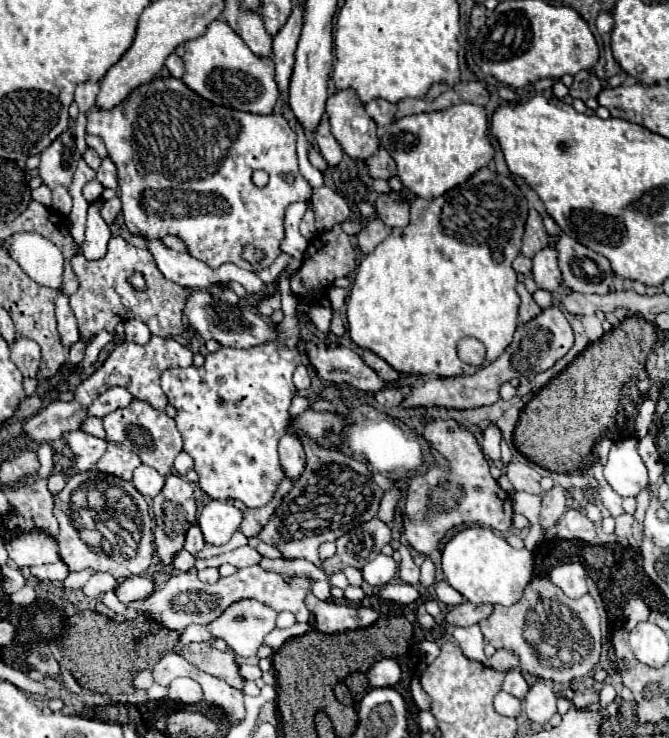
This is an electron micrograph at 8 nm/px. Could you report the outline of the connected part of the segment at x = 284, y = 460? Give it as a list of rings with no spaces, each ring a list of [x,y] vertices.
[[[286,431],[278,443],[278,453],[280,453],[282,469],[286,471],[286,477],[298,479],[300,473],[304,471],[304,447],[300,437],[292,431]]]

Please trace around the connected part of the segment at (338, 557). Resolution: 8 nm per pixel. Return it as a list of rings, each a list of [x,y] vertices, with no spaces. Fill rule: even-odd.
[[[380,519],[366,521],[336,539],[338,551],[334,557],[326,559],[322,567],[326,573],[342,571],[348,565],[362,569],[372,559],[376,559],[376,555],[380,555],[380,549],[390,543],[390,539],[392,535],[386,523]]]

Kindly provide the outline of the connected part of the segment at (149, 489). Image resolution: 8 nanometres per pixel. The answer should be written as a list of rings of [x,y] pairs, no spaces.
[[[140,465],[136,471],[134,471],[134,477],[132,477],[132,483],[136,485],[136,489],[144,495],[144,497],[156,497],[162,487],[164,487],[164,477],[148,467],[148,465]]]

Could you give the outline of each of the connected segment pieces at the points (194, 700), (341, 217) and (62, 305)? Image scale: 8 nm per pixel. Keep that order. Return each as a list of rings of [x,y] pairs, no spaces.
[[[180,677],[180,679],[174,679],[170,683],[170,693],[168,693],[170,699],[174,701],[182,701],[186,705],[200,705],[204,701],[204,695],[202,695],[202,687],[194,681],[194,679],[188,679],[188,677]]]
[[[330,187],[314,189],[310,205],[316,213],[316,229],[330,229],[334,223],[344,223],[350,215],[348,203]]]
[[[58,295],[56,299],[56,321],[58,321],[58,333],[60,333],[60,341],[64,347],[72,347],[78,339],[78,325],[76,325],[76,317],[70,311],[68,305],[68,297]]]

